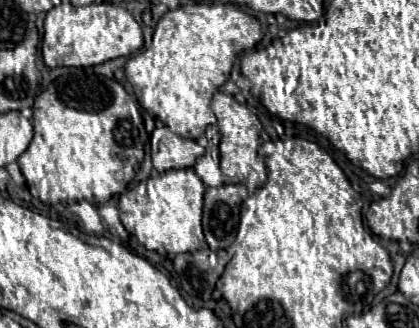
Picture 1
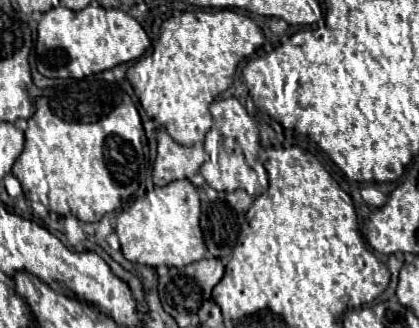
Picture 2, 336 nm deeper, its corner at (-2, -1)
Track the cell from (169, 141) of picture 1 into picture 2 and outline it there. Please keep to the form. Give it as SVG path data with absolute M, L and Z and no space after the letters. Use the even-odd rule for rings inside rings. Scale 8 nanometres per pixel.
M165 130L157 134L157 160L153 166L153 184L165 186L173 180L191 178L205 162L203 144L181 146Z

